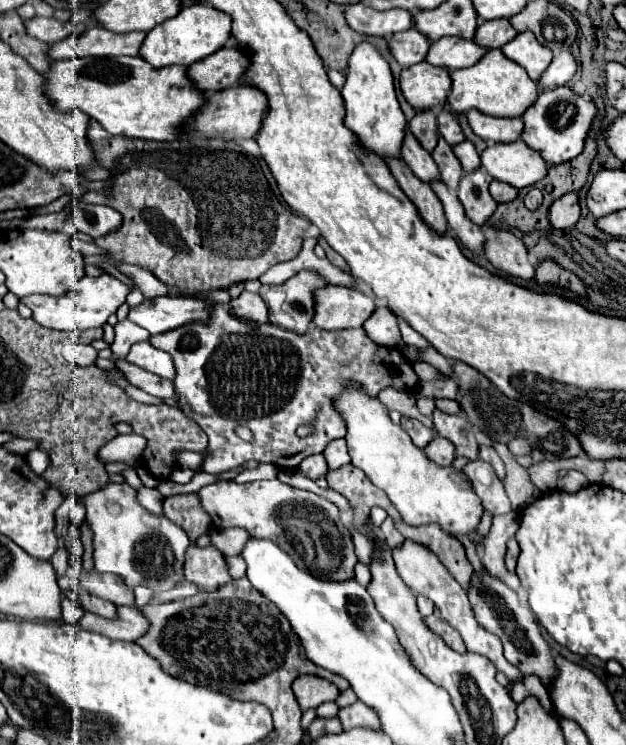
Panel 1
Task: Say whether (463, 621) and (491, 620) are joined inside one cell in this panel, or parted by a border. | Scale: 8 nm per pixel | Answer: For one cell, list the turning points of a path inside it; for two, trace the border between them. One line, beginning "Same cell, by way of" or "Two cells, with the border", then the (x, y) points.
Two cells, with the border (466, 590), (478, 624), (481, 624), (482, 628), (494, 633), (494, 636), (501, 639), (505, 659), (508, 659), (509, 663), (518, 667), (524, 676)

